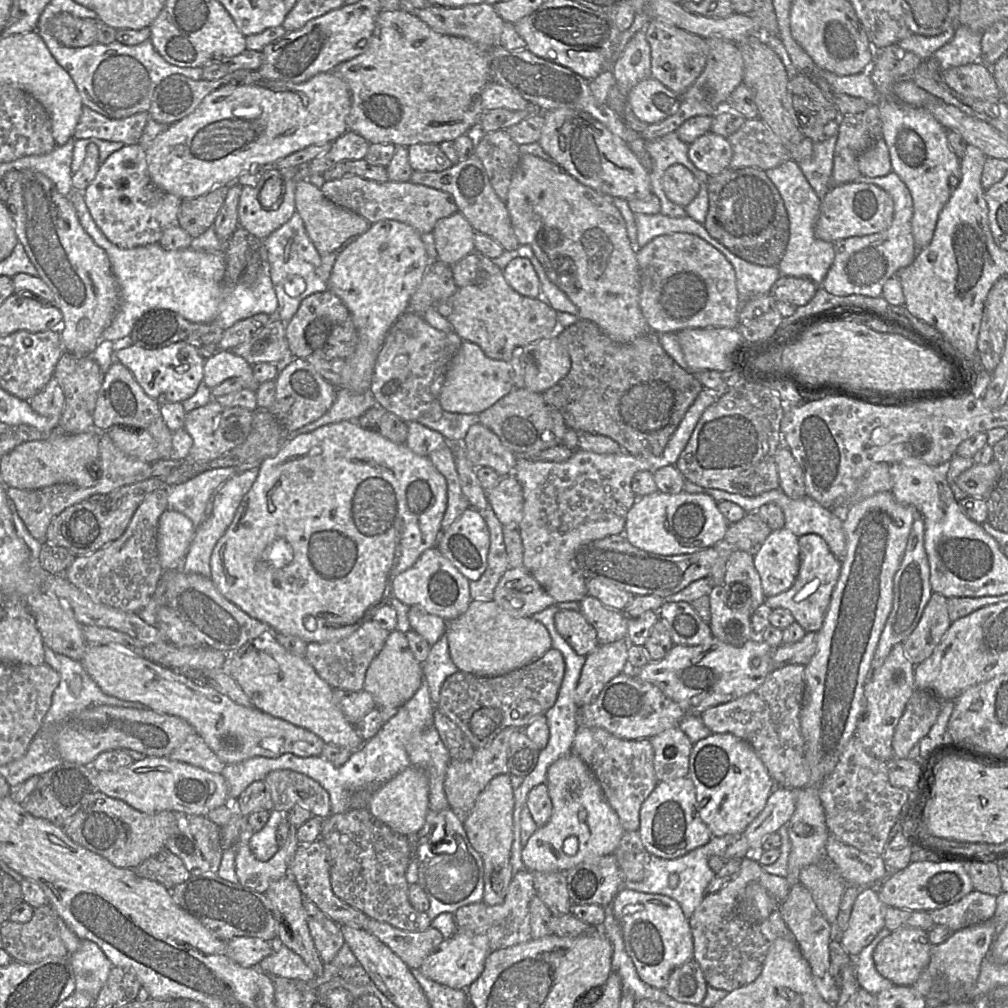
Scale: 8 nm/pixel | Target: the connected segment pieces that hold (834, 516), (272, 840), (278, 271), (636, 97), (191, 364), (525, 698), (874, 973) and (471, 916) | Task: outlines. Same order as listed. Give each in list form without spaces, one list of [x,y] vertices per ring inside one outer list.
[[[690,481],[684,482],[683,491],[690,494],[706,494],[711,496],[716,502],[730,501],[739,505],[747,513],[756,512],[762,505],[773,502],[776,503],[783,511],[785,516],[784,527],[794,533],[797,537],[809,533],[815,533],[821,536],[827,543],[833,555],[842,562],[846,556],[846,535],[843,529],[843,521],[841,514],[833,509],[827,509],[821,506],[817,501],[810,496],[805,495],[799,499],[788,497],[779,487],[757,496],[743,496],[733,494],[724,490],[714,488],[704,488]]]
[[[273,809],[270,811],[266,825],[261,830],[251,834],[248,844],[258,860],[269,860],[279,849],[276,841],[276,832],[283,818],[283,812]]]
[[[296,211],[291,218],[273,231],[264,241],[270,276],[278,300],[276,318],[289,322],[297,312],[301,301],[307,296],[328,290],[328,280],[338,255],[357,237],[348,238],[337,250],[327,255],[320,255],[310,240],[303,220]]]
[[[653,77],[634,86],[627,96],[628,108],[648,125],[660,122],[676,113],[681,96]]]
[[[176,342],[159,349],[130,345],[115,351],[114,357],[132,373],[146,395],[159,404],[182,402],[190,398],[204,377],[205,359],[194,346],[186,342]]]
[[[553,647],[538,660],[502,676],[481,677],[457,671],[443,682],[440,699],[435,708],[461,729],[475,749],[483,748],[503,729],[507,727],[524,729],[534,718],[545,715],[557,699],[564,672],[564,658],[561,652]]]
[[[883,928],[857,956],[852,957],[859,986],[874,995],[894,985],[890,980],[881,976],[873,960],[873,951],[875,947],[891,932],[892,931]]]
[[[527,869],[520,870],[513,875],[502,904],[490,906],[480,901],[460,907],[453,914],[457,931],[486,936],[491,951],[527,942],[532,939],[529,904],[536,895],[533,873]]]

